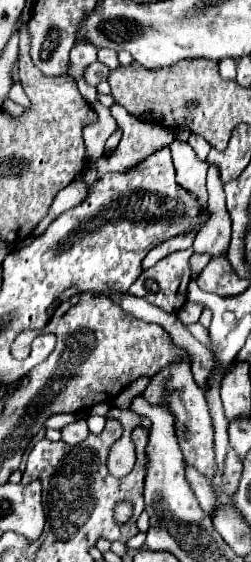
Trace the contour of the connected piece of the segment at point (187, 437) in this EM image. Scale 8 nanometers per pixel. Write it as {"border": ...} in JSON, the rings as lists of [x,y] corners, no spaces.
{"border":[[[172,362],[166,368],[162,368],[156,376],[152,376],[152,382],[148,384],[148,388],[142,392],[142,396],[152,402],[158,404],[164,400],[164,396],[170,394],[170,406],[172,412],[176,416],[176,436],[178,436],[178,444],[180,450],[184,454],[184,462],[192,468],[196,468],[202,476],[208,478],[208,482],[214,480],[216,474],[216,458],[214,458],[214,426],[212,426],[212,418],[210,418],[210,410],[208,410],[208,402],[206,396],[202,392],[202,388],[196,386],[192,372],[190,372],[190,364],[188,362]]]}

